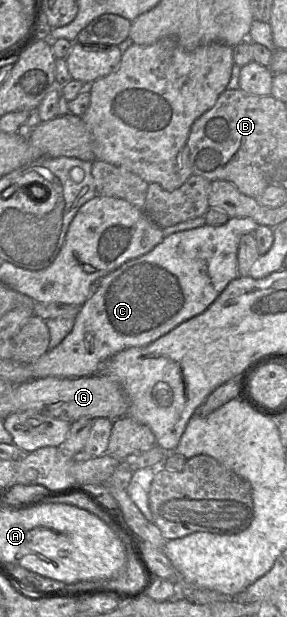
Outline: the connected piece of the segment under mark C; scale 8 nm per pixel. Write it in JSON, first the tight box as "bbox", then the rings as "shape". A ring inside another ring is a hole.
{"bbox":[22,217,258,378],"shape":[[[233,217],[221,226],[205,224],[165,236],[148,253],[125,262],[96,282],[92,294],[80,306],[69,334],[37,360],[22,364],[29,367],[33,378],[90,376],[97,374],[101,364],[115,354],[156,341],[181,323],[203,313],[228,283],[238,277],[237,252],[240,238],[245,234],[253,234],[258,226],[250,218]]]}

